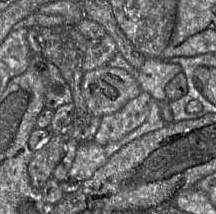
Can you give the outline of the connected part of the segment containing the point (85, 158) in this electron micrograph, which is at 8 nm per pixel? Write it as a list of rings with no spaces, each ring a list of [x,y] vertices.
[[[94,141],[80,143],[69,170],[69,176],[81,181],[87,180],[105,165],[108,159],[105,154],[105,147]]]

